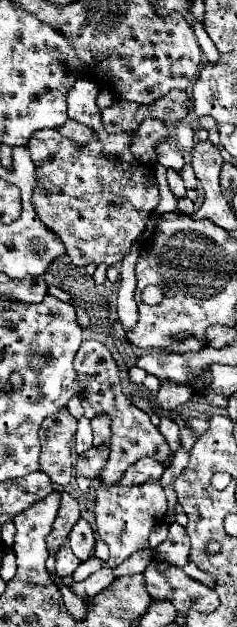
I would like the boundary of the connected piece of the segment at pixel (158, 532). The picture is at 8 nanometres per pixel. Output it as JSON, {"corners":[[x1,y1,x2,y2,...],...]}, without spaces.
{"corners":[[162,523,162,525,156,525,154,529,152,529,152,533,150,533,150,537,148,537,148,543,150,543,150,549,154,551,164,539,166,539,166,535,168,535,168,527,166,527,166,523]]}

